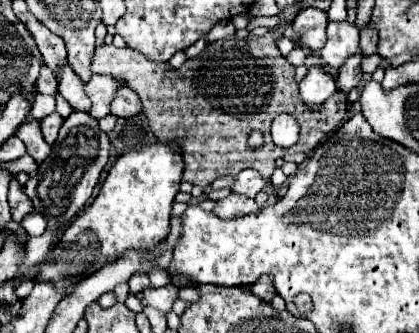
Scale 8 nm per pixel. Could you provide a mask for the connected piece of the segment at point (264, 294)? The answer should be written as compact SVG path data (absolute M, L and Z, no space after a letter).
M262 277L262 279L258 279L254 285L250 285L250 291L252 293L256 293L262 301L270 301L276 293L274 293L274 287L270 285L270 281L268 281L268 277Z

